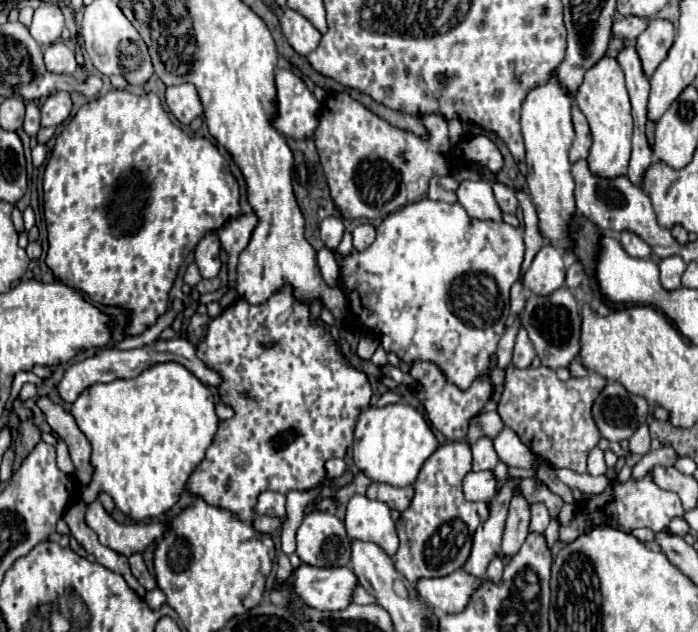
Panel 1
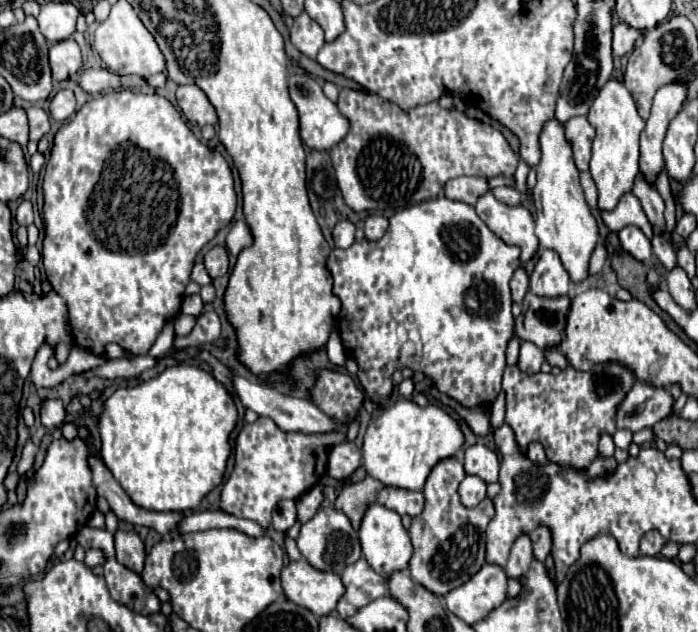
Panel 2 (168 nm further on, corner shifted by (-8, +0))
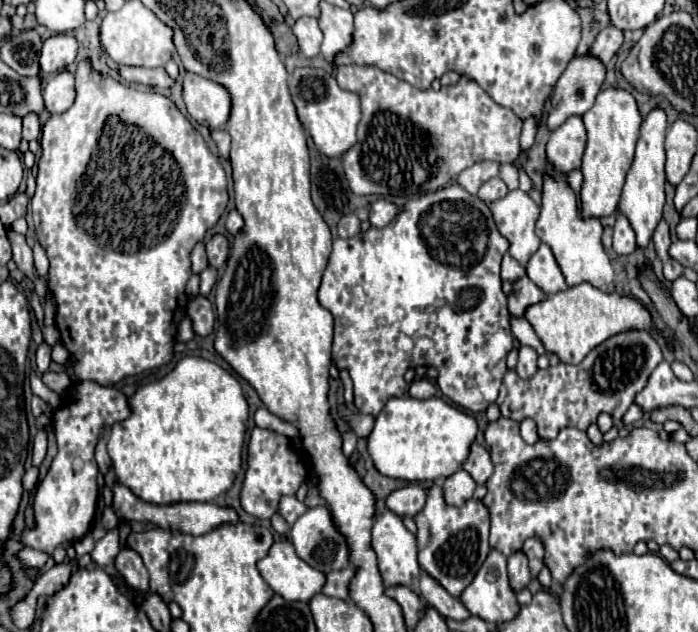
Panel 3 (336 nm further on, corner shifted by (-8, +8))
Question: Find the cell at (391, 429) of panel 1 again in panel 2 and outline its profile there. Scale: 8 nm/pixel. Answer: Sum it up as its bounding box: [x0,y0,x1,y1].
[362,399,464,491]

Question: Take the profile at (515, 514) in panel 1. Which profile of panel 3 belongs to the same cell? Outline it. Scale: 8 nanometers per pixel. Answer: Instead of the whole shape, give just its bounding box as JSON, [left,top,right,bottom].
[508,551,532,593]

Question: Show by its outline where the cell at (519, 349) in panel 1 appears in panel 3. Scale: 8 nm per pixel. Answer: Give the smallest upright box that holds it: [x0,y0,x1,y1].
[516,347,538,379]

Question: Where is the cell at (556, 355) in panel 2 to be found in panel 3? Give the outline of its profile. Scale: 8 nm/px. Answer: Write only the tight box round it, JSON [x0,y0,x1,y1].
[510,315,546,355]

